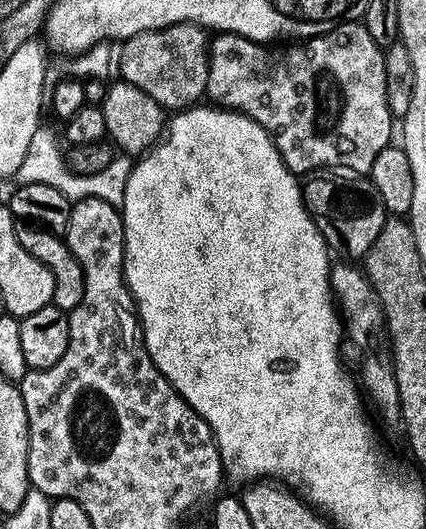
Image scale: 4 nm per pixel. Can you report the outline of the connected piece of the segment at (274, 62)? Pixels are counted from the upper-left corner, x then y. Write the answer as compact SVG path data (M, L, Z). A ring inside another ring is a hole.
M343 22L331 30L324 32L320 36L309 37L305 42L294 42L291 48L278 48L282 46L267 46L257 40L250 40L246 36L237 36L234 32L217 33L209 41L208 55L208 82L206 83L206 96L215 105L221 106L232 112L242 112L248 118L256 121L265 132L274 137L274 144L278 147L278 153L282 156L282 161L290 167L295 174L314 174L319 170L326 170L329 164L335 164L335 169L349 170L354 174L369 173L372 162L376 162L376 154L384 150L391 143L390 140L390 119L392 113L390 104L386 101L386 75L384 74L384 48L372 40L371 34L362 22Z

